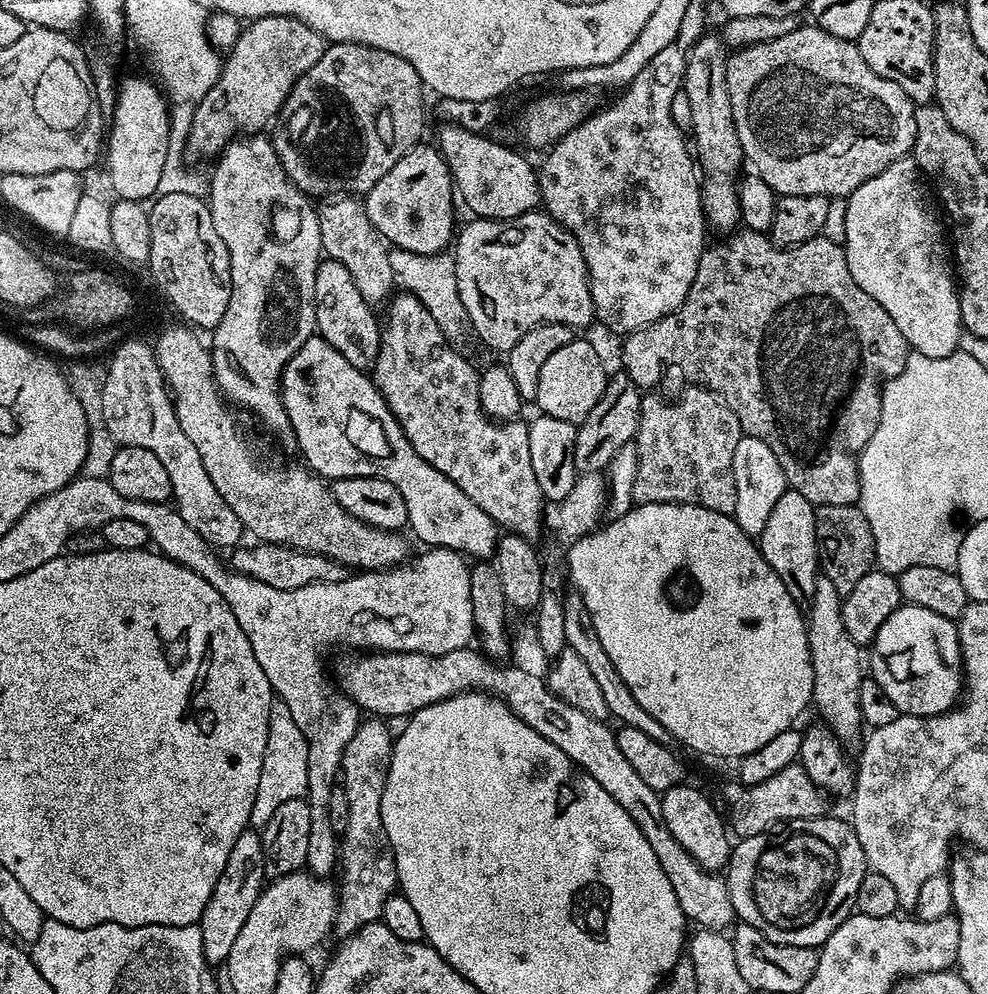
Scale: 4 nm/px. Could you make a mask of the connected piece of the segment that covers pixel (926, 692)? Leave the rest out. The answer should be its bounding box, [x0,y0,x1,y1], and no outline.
[867,603,962,716]

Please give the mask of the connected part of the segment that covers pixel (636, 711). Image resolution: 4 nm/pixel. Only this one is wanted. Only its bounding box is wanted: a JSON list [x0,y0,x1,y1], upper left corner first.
[564,590,673,745]

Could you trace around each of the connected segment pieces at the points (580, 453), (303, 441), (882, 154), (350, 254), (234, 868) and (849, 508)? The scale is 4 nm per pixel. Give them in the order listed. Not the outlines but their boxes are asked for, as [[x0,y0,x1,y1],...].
[[575,370,644,473],[280,334,498,558],[726,26,917,198],[318,198,394,305],[198,830,265,966],[814,504,876,597]]

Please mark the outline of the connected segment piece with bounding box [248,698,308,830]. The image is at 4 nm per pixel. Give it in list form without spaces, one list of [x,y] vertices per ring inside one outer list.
[[[273,699],[270,706],[270,730],[266,738],[266,754],[262,758],[262,774],[258,778],[258,794],[250,810],[249,825],[253,829],[263,830],[270,822],[274,810],[282,802],[290,802],[307,797],[308,794],[308,746],[302,730],[294,722],[286,702]]]

